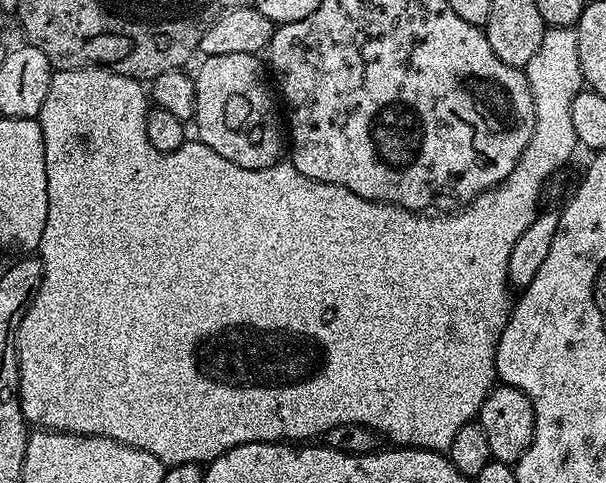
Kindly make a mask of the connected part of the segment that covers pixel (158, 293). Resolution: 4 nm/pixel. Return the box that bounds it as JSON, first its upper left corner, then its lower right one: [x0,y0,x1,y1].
[18,27,585,466]

